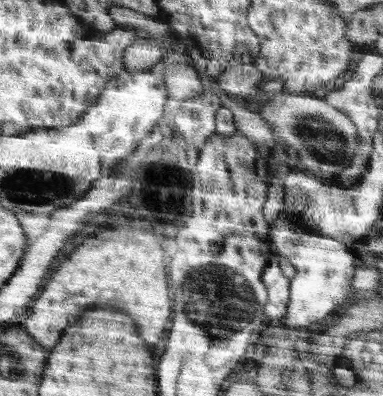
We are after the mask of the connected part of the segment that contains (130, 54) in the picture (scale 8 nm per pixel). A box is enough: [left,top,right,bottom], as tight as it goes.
[123,35,163,71]

